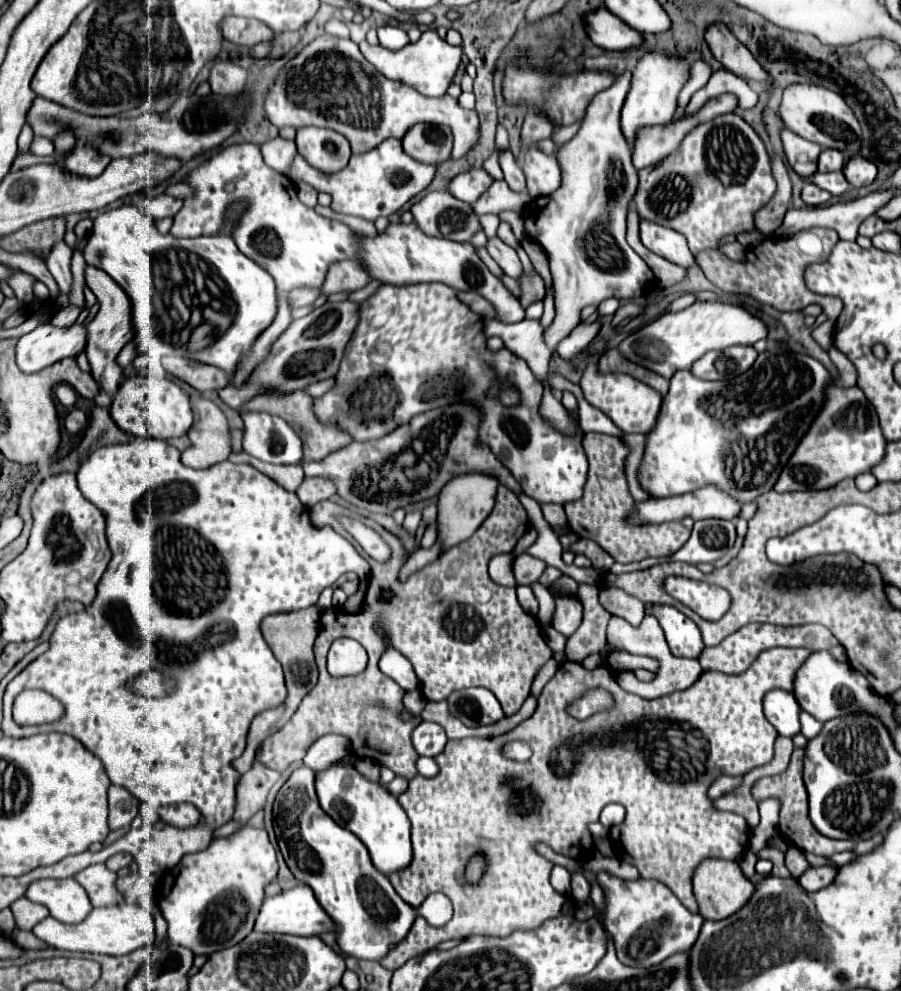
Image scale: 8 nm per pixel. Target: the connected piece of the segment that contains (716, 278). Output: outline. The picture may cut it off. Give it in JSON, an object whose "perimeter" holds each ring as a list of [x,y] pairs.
{"perimeter":[[[810,228],[800,230],[798,234],[790,238],[776,238],[774,242],[762,242],[754,248],[746,250],[746,262],[732,262],[726,256],[722,256],[718,250],[704,250],[696,256],[696,262],[700,264],[706,278],[728,294],[750,294],[762,304],[770,304],[776,310],[782,312],[794,312],[802,310],[808,304],[820,304],[824,314],[836,322],[840,316],[844,304],[836,296],[820,296],[806,288],[804,278],[800,278],[800,272],[806,268],[808,262],[816,262],[816,258],[824,258],[830,254],[832,246],[838,242],[838,234],[832,228]]]}

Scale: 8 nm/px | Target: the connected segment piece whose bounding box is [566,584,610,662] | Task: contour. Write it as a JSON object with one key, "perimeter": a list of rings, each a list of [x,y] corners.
{"perimeter":[[[580,584],[578,598],[584,606],[584,620],[566,644],[566,658],[572,662],[582,662],[588,654],[600,652],[606,646],[606,626],[610,620],[610,614],[600,604],[598,586]]]}

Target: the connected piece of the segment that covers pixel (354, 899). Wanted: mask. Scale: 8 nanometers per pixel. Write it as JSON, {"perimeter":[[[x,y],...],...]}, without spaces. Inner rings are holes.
{"perimeter":[[[338,734],[318,738],[306,752],[304,764],[292,772],[274,802],[274,832],[280,852],[296,876],[314,890],[316,900],[326,914],[336,922],[336,942],[340,950],[358,960],[380,962],[396,942],[402,942],[410,932],[418,912],[408,906],[392,888],[384,874],[378,874],[366,854],[366,846],[354,834],[338,826],[318,804],[314,790],[314,772],[330,768],[350,752],[350,742]]]}

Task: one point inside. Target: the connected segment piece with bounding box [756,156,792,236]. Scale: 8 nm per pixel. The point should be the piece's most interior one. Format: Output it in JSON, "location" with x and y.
{"location":[770,217]}

